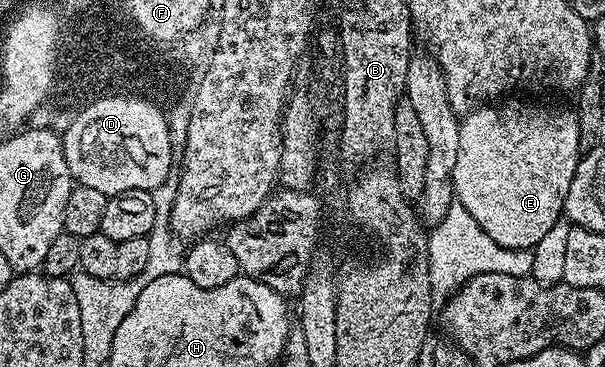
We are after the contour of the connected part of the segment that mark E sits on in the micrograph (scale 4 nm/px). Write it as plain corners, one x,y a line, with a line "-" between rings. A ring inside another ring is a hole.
510,103
507,107
478,105
461,120
460,153
454,170
454,198
496,241
496,245
513,251
528,251
555,230
563,218
568,185
578,168
584,144
577,114
570,111
549,111
546,107
529,107
526,103

